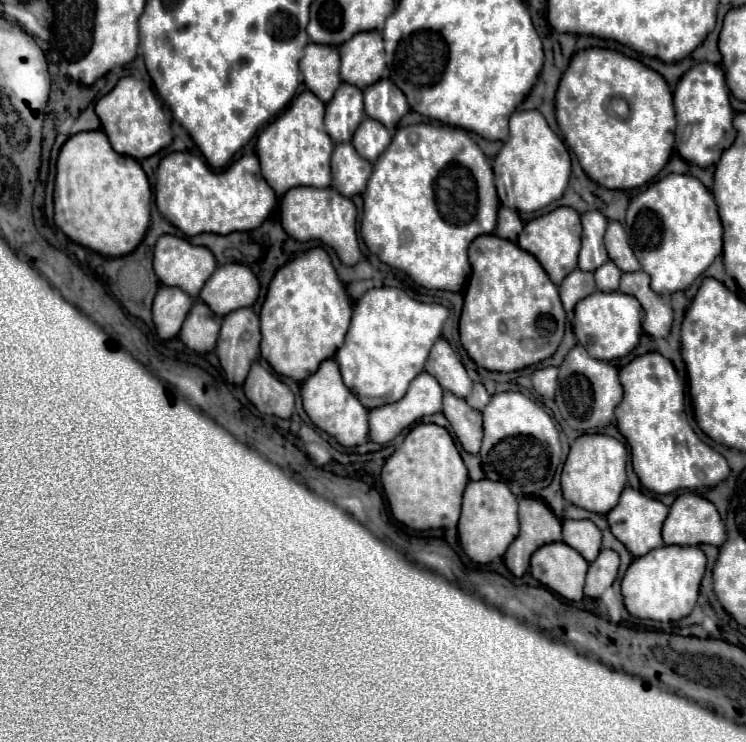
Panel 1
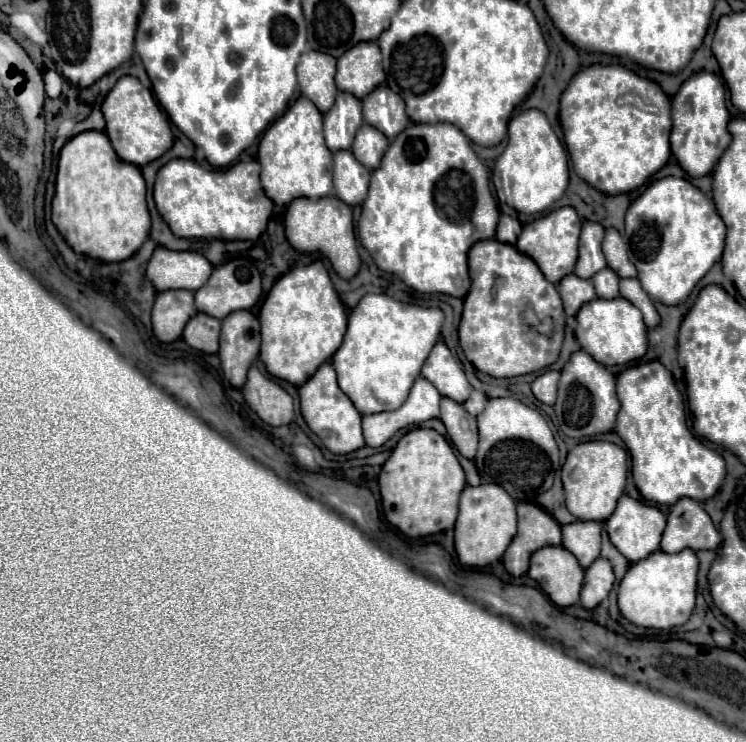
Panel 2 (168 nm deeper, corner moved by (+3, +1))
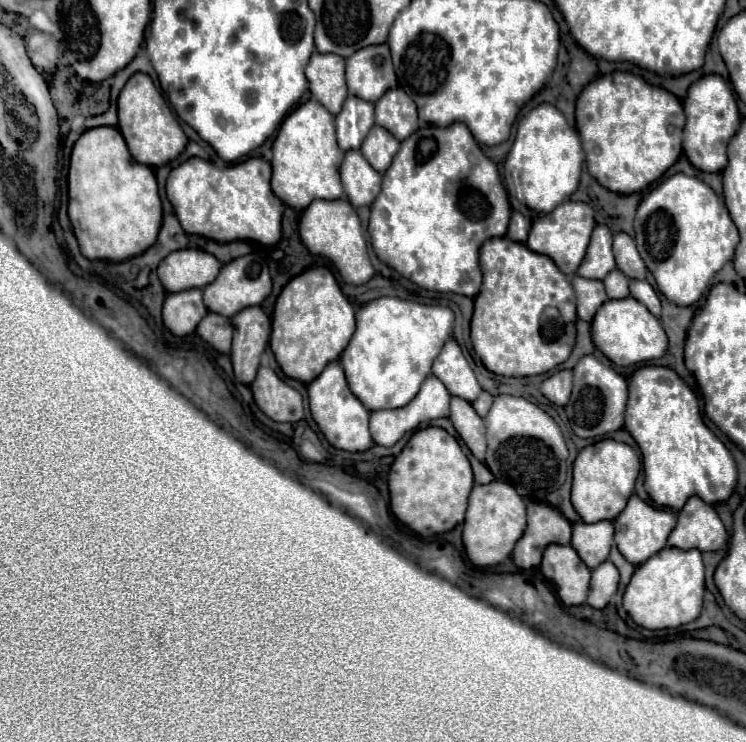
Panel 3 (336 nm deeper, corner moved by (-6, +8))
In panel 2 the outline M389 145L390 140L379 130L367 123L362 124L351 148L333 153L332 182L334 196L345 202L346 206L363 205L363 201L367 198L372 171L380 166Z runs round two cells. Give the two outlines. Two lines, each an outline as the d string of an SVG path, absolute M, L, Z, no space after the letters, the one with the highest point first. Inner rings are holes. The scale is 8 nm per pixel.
M364 123L357 132L356 138L350 149L358 162L361 162L363 166L373 171L380 166L389 145L390 140L387 139L387 137L379 130L374 129L373 126Z
M351 149L333 153L334 196L345 202L346 206L363 205L371 177L372 171L358 162Z

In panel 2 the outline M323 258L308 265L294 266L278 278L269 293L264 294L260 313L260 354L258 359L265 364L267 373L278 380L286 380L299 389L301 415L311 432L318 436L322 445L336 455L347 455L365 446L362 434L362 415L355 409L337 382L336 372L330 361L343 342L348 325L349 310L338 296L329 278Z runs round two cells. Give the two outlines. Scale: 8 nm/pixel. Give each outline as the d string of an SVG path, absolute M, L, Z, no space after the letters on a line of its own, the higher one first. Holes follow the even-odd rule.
M320 258L308 265L292 267L284 276L278 278L269 293L264 294L260 313L257 315L261 335L258 359L265 364L267 373L274 379L286 380L301 387L313 377L321 364L331 361L333 354L341 346L348 325L349 310L339 299L329 277L323 258Z
M330 361L324 362L312 378L298 387L301 415L311 432L318 436L322 445L336 455L347 455L365 446L362 434L362 415L355 409L337 382L336 372Z

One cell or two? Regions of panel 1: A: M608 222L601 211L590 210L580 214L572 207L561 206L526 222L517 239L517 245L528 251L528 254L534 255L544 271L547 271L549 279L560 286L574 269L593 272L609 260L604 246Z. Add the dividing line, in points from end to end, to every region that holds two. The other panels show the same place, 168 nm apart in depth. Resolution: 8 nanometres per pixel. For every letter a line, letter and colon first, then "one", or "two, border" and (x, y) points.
A: two, border (581, 214), (580, 224), (582, 230), (580, 248), (576, 258), (577, 267)

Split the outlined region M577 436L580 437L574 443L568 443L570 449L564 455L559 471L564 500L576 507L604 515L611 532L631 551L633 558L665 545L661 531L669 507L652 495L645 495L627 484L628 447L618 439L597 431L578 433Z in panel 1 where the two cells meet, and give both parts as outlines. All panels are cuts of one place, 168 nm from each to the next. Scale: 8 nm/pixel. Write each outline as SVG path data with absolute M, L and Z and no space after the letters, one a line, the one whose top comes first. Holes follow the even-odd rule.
M597 431L578 433L577 436L580 437L574 443L568 443L570 449L564 455L559 471L563 498L576 507L606 516L618 504L620 495L627 486L626 469L630 452L618 439Z
M629 484L625 486L620 495L618 504L606 514L606 519L611 532L616 536L628 551L631 551L633 558L646 555L656 547L665 545L661 531L664 521L669 513L669 507L655 499L652 495L645 495L638 489L633 489Z

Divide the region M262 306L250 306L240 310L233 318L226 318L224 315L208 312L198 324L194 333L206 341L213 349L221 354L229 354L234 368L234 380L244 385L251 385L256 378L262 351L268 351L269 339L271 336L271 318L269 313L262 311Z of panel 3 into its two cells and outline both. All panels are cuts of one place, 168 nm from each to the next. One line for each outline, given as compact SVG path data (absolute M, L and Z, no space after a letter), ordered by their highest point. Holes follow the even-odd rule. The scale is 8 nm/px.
M250 306L231 318L234 327L229 356L234 368L234 380L251 385L256 378L262 351L268 351L271 336L271 318L262 306Z
M208 312L198 324L194 333L198 334L202 341L206 341L221 354L229 354L231 352L233 332L234 327L231 318Z

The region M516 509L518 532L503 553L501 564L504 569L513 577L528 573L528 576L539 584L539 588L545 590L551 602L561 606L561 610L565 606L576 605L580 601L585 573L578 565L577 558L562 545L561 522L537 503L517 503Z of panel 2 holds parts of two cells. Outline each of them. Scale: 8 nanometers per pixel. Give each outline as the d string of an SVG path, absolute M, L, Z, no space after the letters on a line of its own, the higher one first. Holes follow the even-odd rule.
M537 503L516 505L518 532L503 553L501 564L511 576L528 573L530 558L544 546L562 545L562 524Z
M563 545L544 546L532 554L528 576L545 590L551 602L561 606L561 610L580 601L585 573L577 558Z

